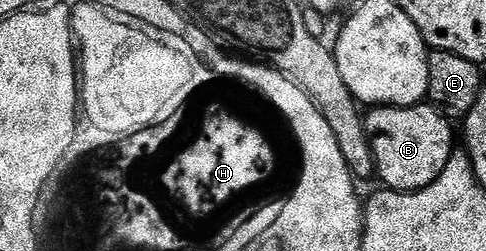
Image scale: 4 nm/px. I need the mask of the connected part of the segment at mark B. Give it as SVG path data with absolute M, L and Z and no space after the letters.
M428 102L418 103L416 107L375 107L364 116L365 128L369 144L373 150L373 165L376 178L382 179L384 186L390 191L418 191L447 169L447 161L451 161L455 144L453 144L453 127L450 116Z

